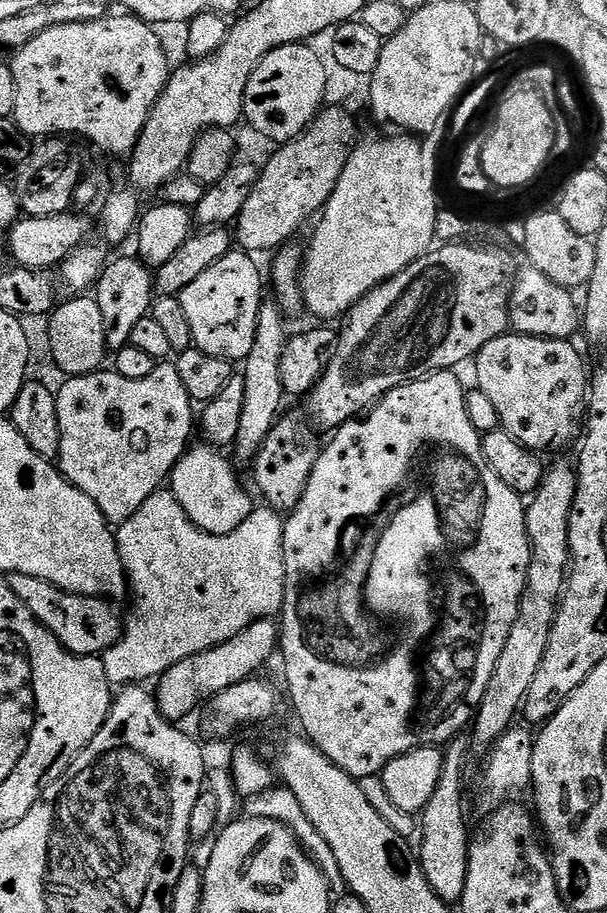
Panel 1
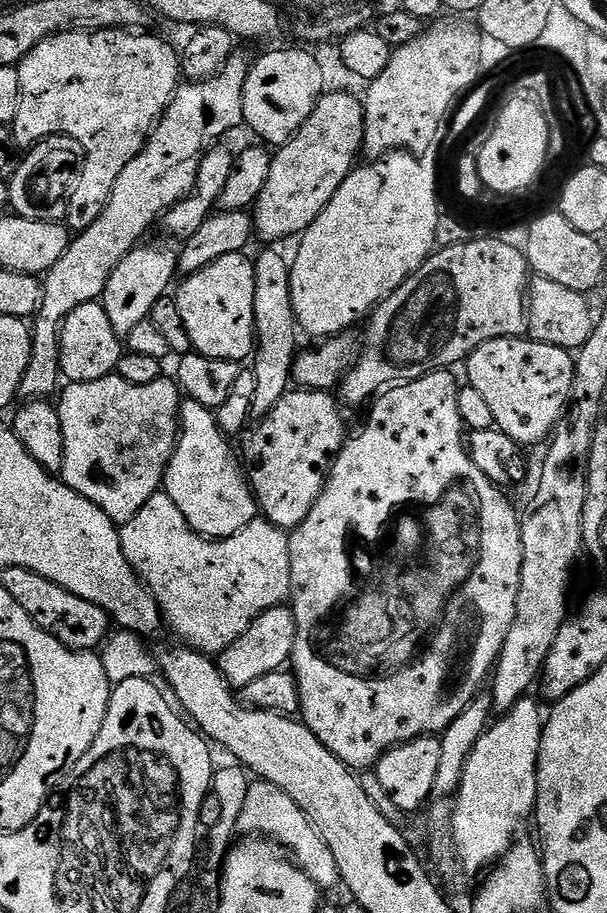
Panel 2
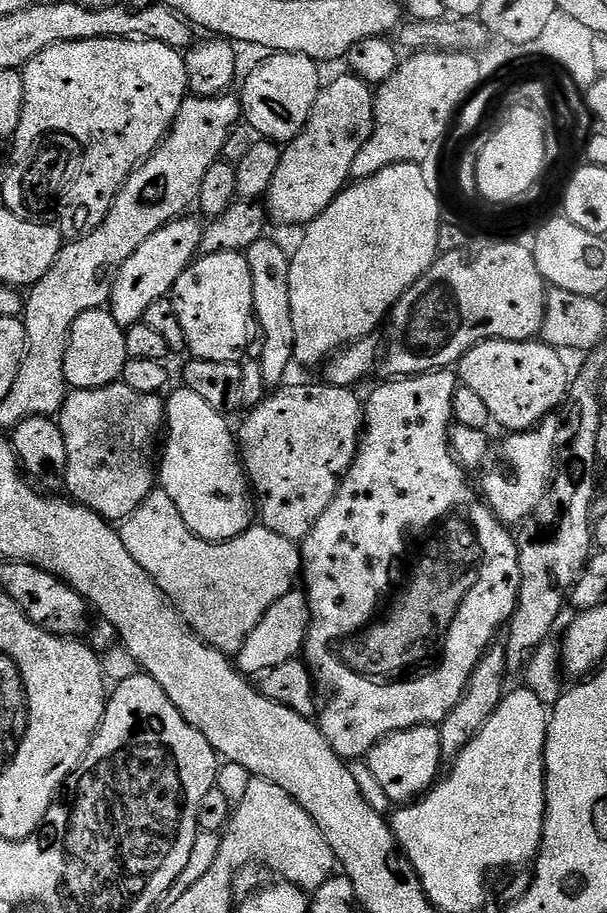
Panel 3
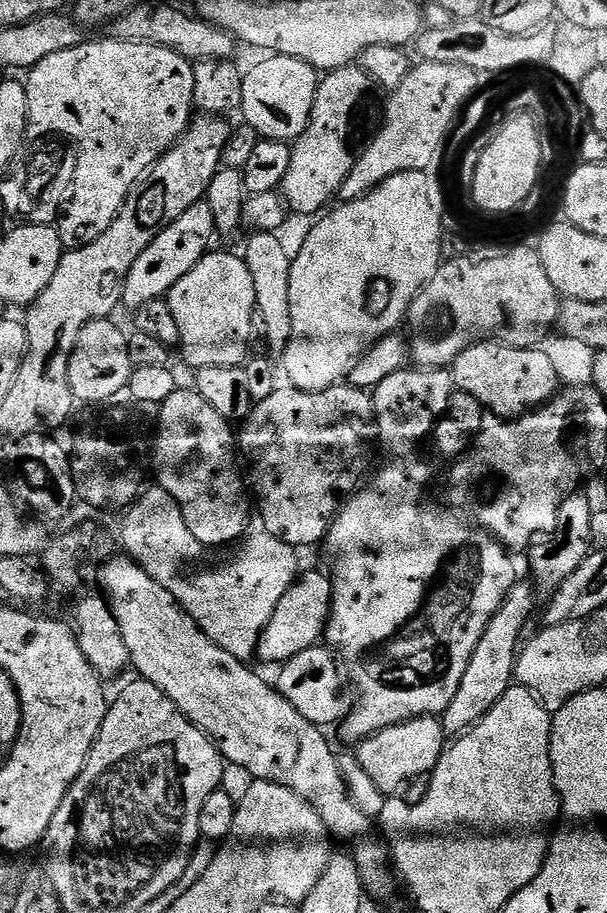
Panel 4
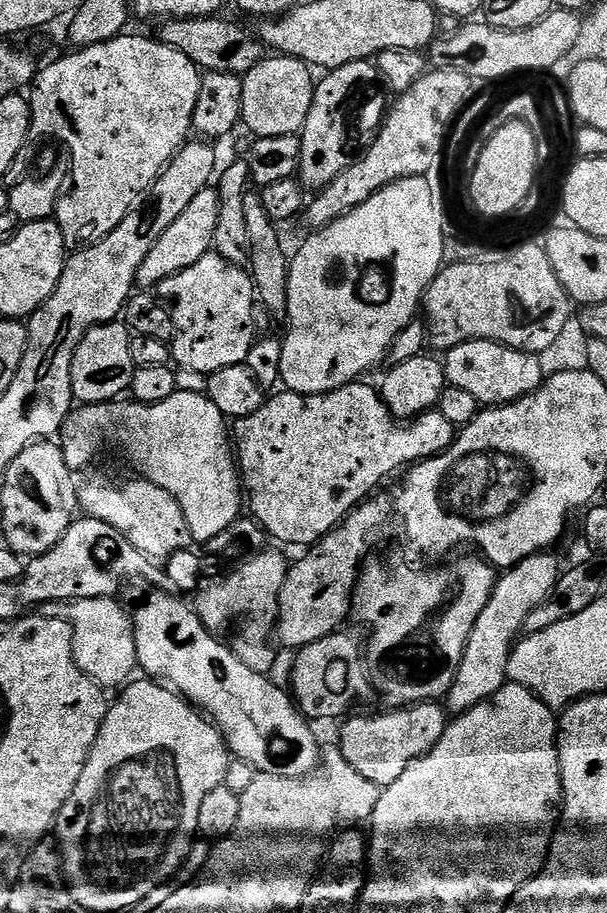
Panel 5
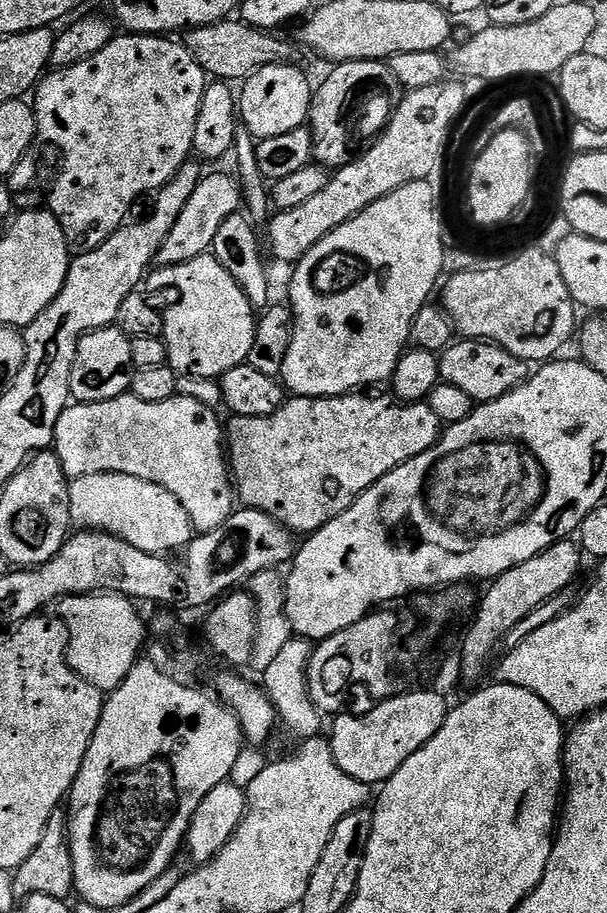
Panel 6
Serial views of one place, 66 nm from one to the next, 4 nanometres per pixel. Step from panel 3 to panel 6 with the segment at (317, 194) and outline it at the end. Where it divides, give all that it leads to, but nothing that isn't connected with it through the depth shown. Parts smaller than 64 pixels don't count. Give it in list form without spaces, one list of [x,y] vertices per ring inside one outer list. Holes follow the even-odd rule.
[[[348,60],[344,64],[336,64],[333,69],[333,72],[315,89],[310,113],[312,155],[315,163],[329,170],[344,168],[352,160],[363,156],[373,140],[384,131],[390,119],[387,92],[390,73],[387,63],[378,60]]]

